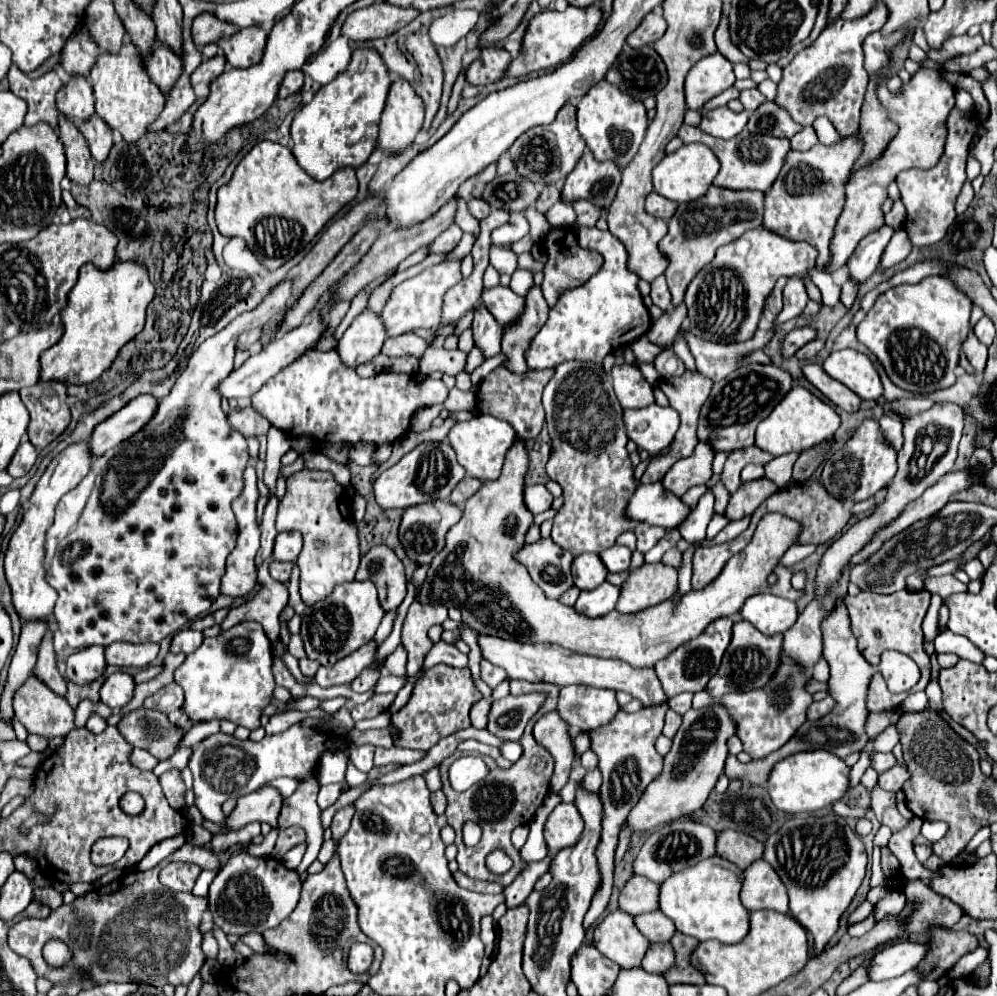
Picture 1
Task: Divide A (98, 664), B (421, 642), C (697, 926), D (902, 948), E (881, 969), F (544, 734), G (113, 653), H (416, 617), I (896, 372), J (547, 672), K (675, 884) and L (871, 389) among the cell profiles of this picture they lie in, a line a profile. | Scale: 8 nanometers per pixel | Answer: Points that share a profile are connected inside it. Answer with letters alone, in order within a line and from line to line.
A
B H
C K
D E
F
G
I
J
L

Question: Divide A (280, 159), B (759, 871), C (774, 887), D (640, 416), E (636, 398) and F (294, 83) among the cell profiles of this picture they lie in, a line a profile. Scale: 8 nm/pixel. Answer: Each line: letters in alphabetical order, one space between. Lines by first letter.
A
B C
D
E
F

